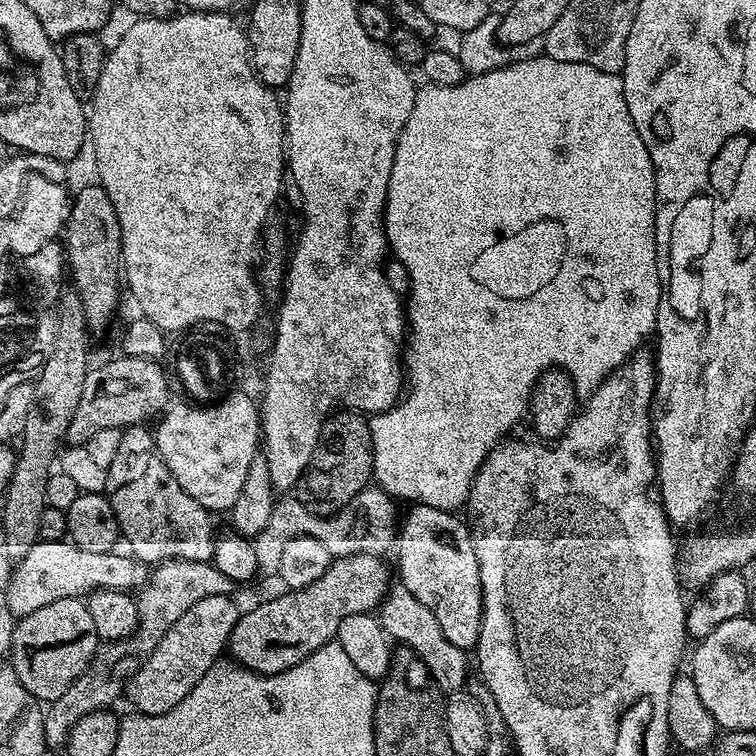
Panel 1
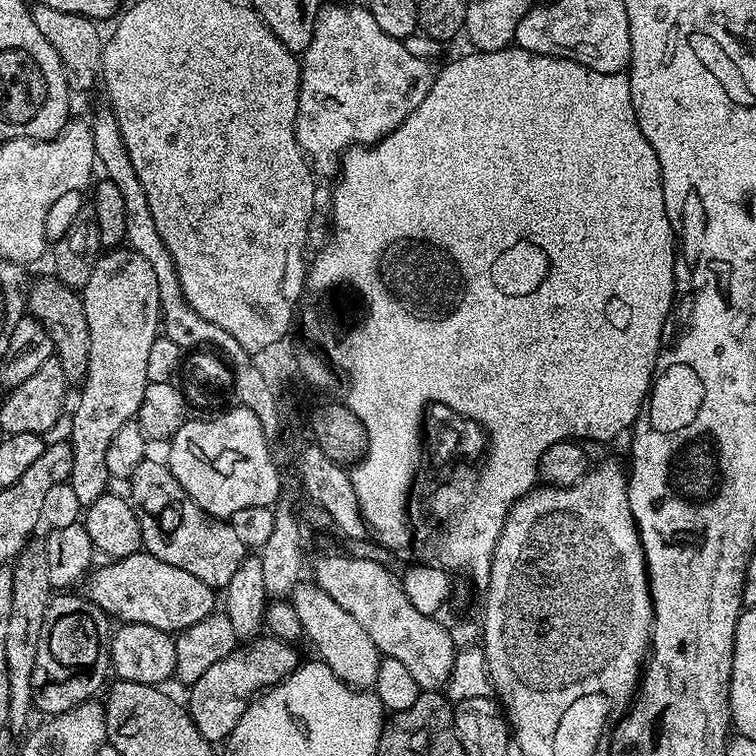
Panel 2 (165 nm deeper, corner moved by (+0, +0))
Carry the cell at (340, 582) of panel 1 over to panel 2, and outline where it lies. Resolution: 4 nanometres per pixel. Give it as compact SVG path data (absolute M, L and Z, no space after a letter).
M264 634L214 662L198 682L191 684L189 692L192 693L186 699L187 710L194 718L194 726L198 726L198 734L213 746L219 745L219 740L227 741L254 697L285 680L301 663L302 657L292 648L295 647L289 641Z

